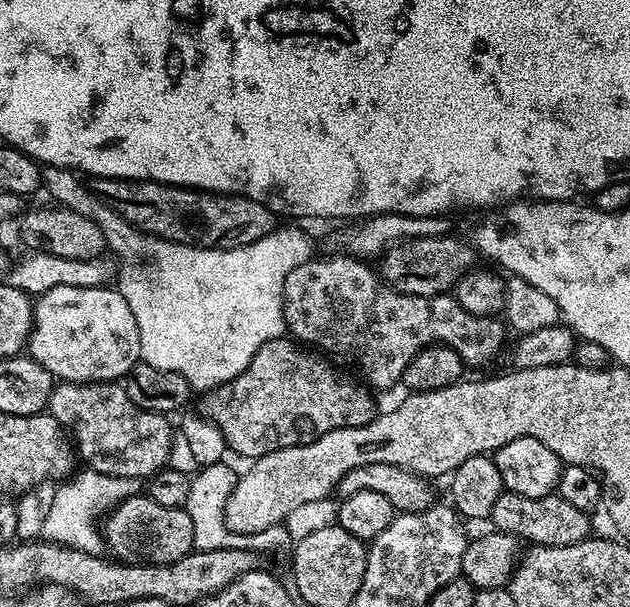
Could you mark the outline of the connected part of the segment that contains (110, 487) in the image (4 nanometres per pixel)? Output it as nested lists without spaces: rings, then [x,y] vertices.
[[[87,468],[75,472],[55,488],[59,489],[46,509],[41,536],[56,545],[67,545],[69,549],[101,554],[104,538],[100,532],[100,518],[126,497],[135,496],[139,492],[138,485],[140,481],[137,477],[113,477]]]

